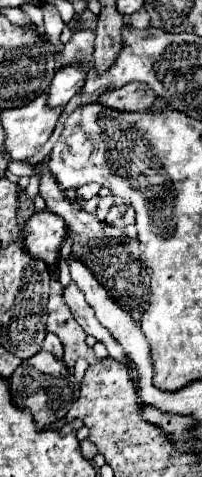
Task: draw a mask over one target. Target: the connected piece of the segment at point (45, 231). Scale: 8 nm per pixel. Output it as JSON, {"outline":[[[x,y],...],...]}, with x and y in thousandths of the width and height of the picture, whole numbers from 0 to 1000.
{"outline":[[[243,442],[173,447],[124,472],[114,518],[163,543],[203,543],[233,560],[282,556],[282,535],[322,501],[322,463]]]}

